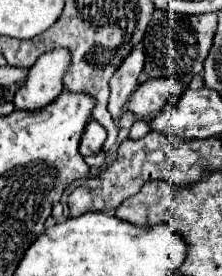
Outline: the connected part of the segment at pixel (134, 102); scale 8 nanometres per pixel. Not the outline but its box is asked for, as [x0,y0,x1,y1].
[129,78,185,118]

